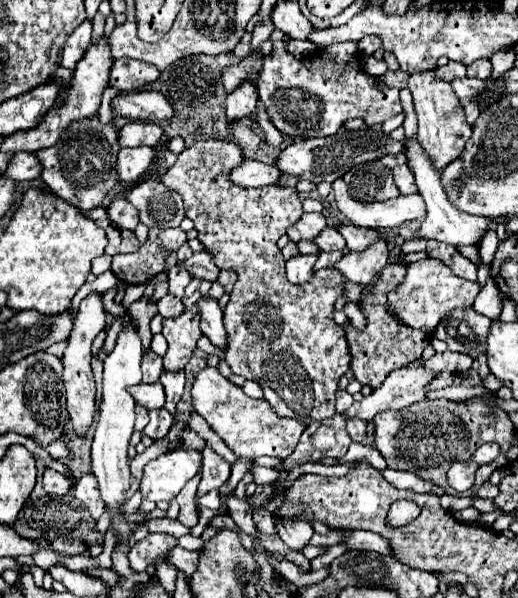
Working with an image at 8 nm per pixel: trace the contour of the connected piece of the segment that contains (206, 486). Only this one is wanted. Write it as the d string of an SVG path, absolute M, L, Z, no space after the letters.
M204 448L202 456L204 456L202 480L200 480L196 498L204 496L206 492L210 492L214 488L220 488L228 480L228 476L230 476L230 464L226 460L222 460L216 452L212 452L210 448Z

